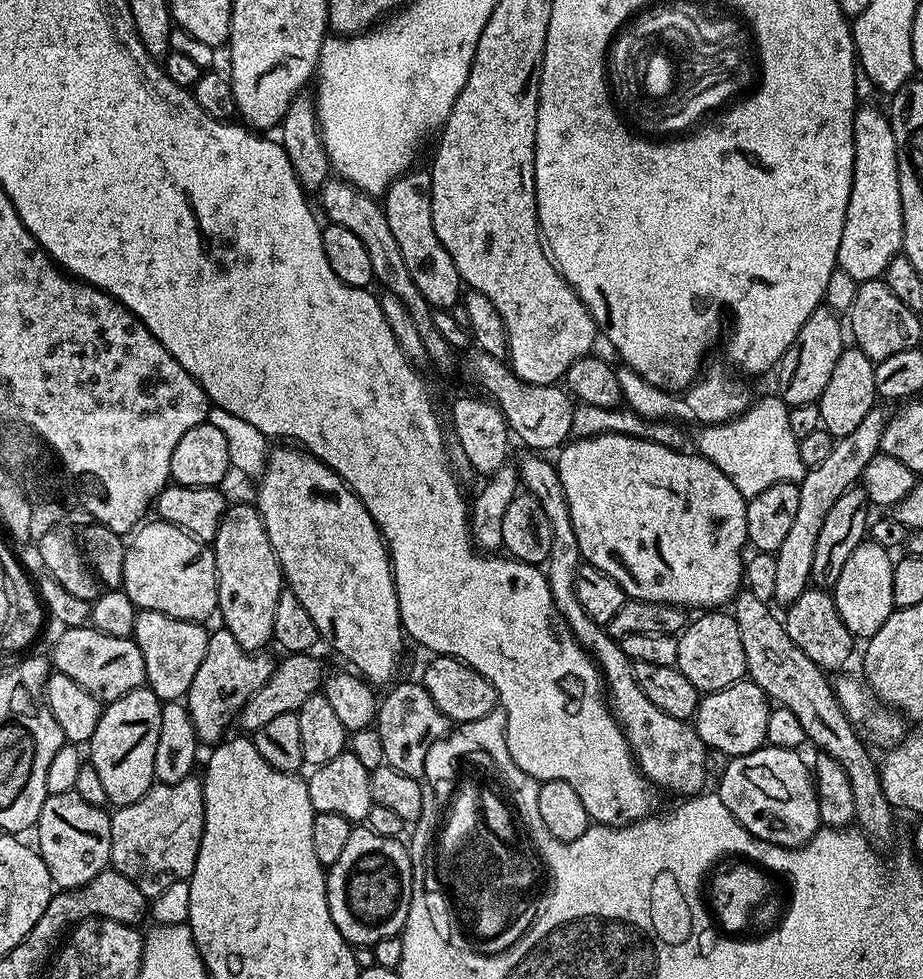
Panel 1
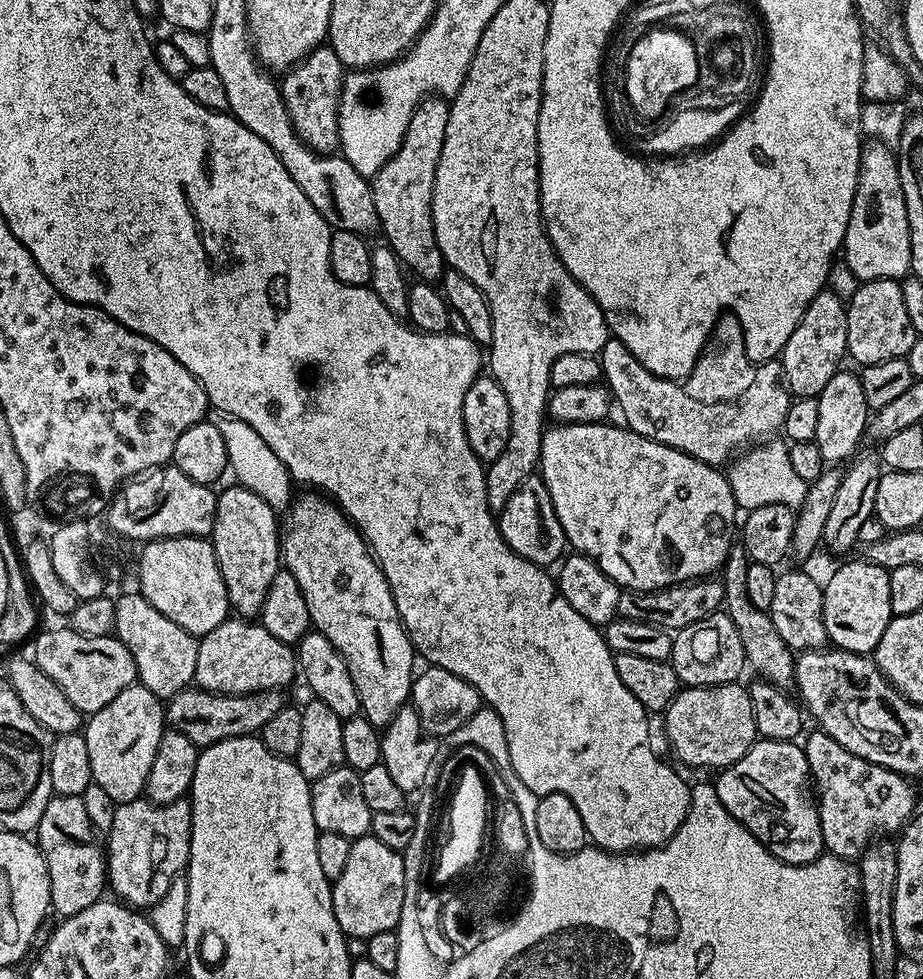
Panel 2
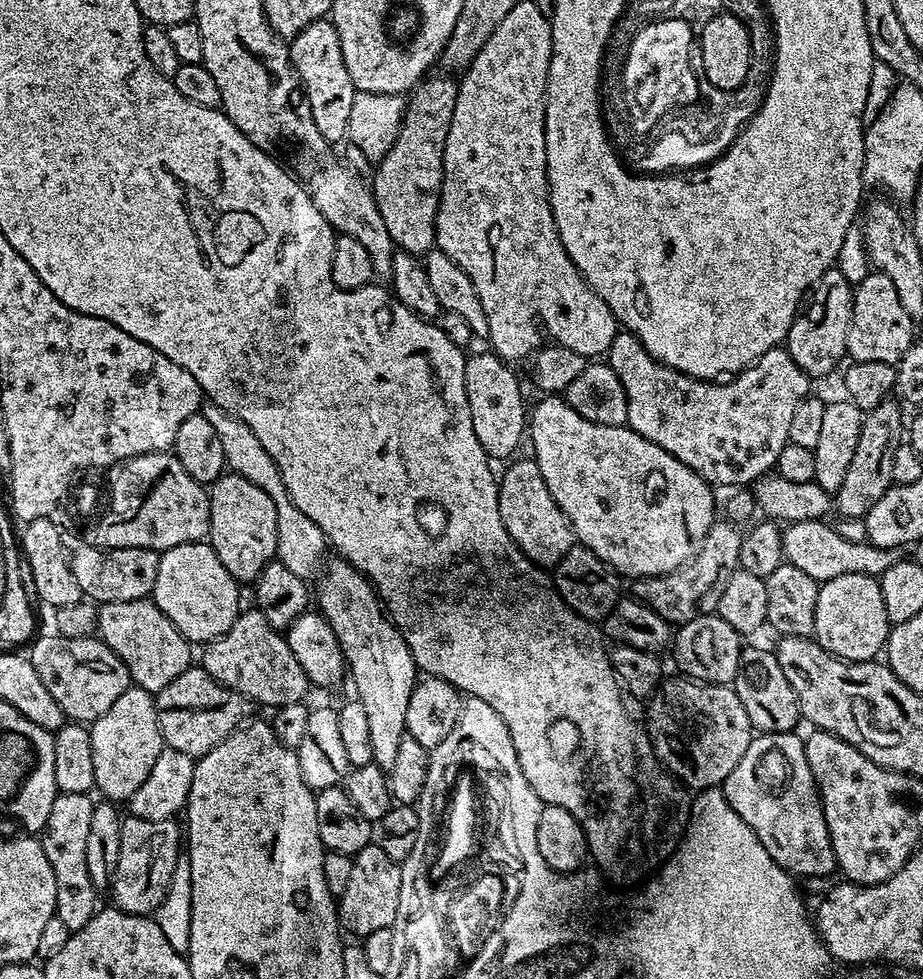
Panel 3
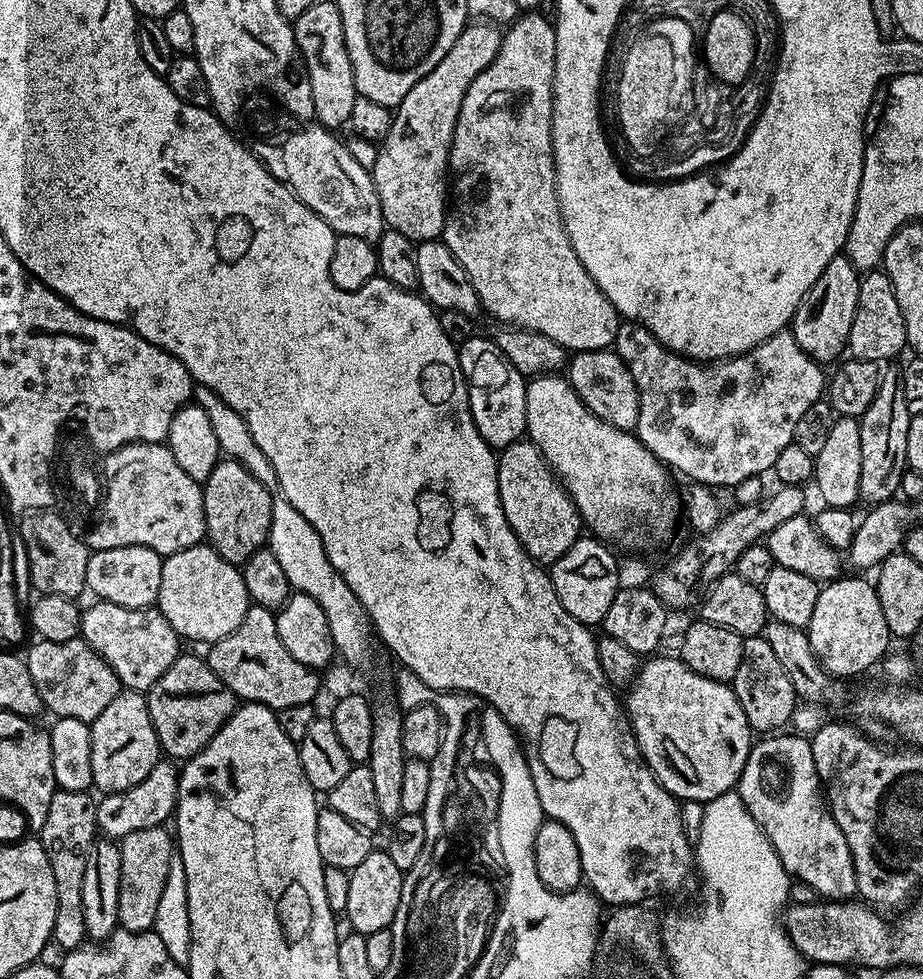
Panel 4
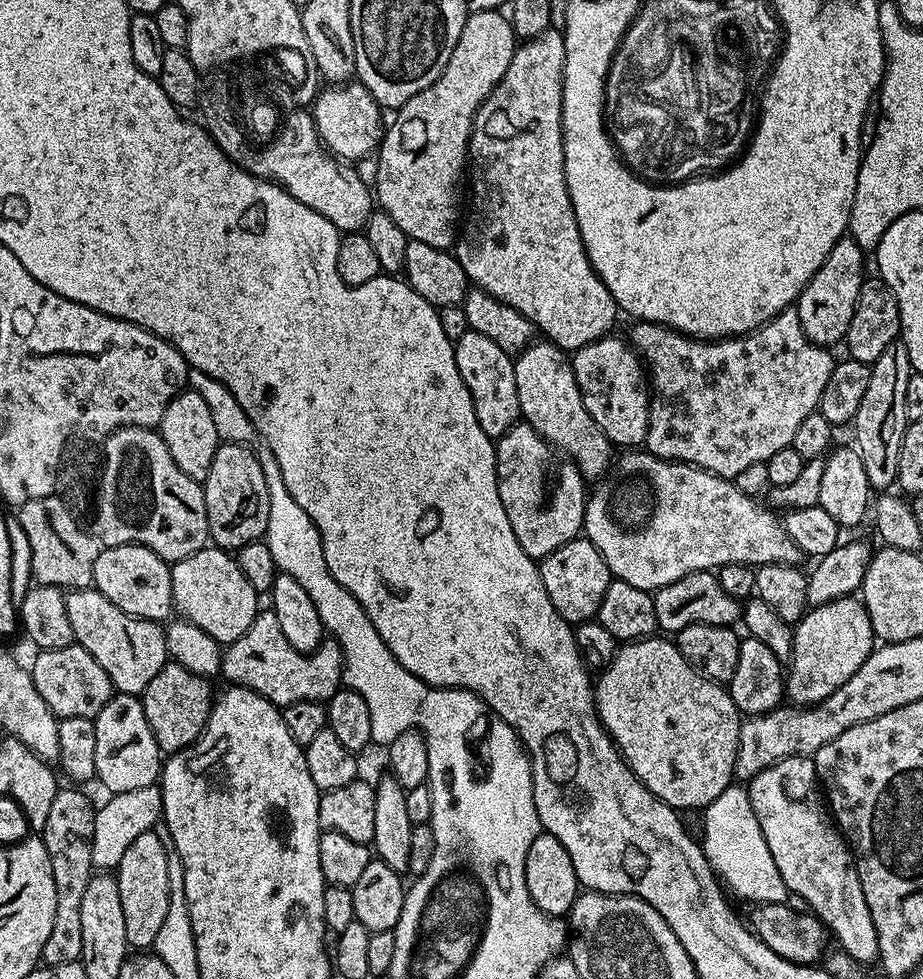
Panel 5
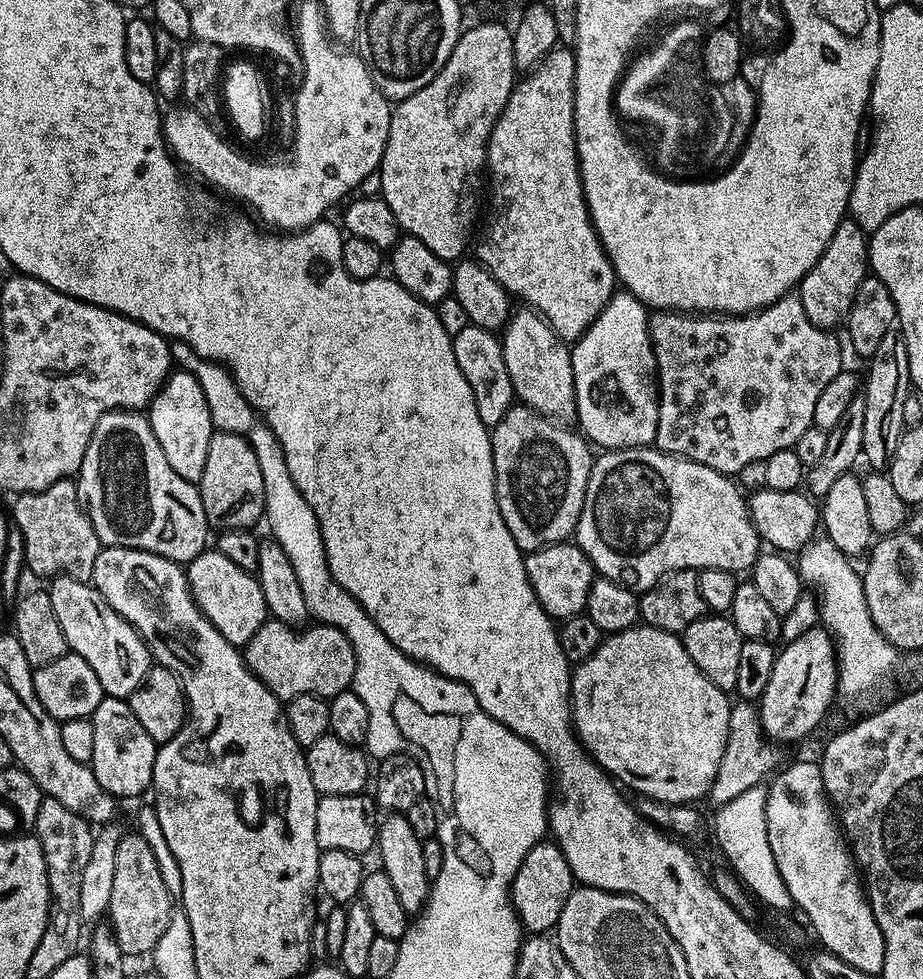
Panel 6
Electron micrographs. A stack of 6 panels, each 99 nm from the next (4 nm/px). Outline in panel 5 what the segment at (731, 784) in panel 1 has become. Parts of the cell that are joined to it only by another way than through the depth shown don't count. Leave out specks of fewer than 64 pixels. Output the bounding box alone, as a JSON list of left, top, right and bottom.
[747,756,880,961]

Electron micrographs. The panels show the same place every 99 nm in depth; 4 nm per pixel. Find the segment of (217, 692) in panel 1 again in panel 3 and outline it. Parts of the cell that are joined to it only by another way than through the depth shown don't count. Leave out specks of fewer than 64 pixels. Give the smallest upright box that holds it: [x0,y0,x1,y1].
[202,611,310,706]

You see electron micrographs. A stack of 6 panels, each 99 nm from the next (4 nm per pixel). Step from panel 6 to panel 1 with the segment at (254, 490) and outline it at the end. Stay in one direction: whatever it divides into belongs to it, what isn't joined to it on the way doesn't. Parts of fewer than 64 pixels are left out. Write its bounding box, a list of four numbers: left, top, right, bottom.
[210,506,285,651]

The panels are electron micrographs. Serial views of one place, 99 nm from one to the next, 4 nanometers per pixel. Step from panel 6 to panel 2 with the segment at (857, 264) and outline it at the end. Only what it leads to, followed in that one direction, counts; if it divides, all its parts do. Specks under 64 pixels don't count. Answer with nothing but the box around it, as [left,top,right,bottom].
[782,291,848,397]

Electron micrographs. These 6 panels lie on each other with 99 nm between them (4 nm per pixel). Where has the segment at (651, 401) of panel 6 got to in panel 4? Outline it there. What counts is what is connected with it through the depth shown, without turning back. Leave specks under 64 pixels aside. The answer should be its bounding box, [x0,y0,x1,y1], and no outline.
[566,350,638,432]

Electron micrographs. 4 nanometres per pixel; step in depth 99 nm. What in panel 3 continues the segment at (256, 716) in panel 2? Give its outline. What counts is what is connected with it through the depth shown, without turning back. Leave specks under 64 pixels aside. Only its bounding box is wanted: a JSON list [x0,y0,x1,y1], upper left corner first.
[155,666,253,758]

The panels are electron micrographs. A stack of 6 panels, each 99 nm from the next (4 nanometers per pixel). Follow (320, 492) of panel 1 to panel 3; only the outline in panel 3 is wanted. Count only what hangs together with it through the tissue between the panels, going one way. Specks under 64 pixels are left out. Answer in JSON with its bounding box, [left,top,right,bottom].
[314,558,418,769]

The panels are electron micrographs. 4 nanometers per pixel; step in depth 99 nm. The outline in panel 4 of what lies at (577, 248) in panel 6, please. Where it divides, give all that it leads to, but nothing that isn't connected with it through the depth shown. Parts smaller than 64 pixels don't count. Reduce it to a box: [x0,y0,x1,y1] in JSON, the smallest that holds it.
[442,10,622,352]

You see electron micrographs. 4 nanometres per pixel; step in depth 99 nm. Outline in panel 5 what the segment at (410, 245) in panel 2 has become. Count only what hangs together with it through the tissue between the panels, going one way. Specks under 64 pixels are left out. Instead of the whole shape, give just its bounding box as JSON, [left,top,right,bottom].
[374,11,517,250]

